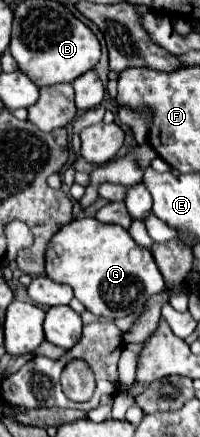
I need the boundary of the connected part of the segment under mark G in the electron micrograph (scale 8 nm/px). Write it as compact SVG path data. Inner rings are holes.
M80 218L64 224L58 228L58 232L50 238L50 244L46 244L46 276L54 282L68 284L74 290L74 296L96 316L104 316L110 320L124 318L132 312L138 312L144 308L144 288L150 288L152 282L152 296L162 292L164 278L152 258L152 252L146 248L140 248L130 234L122 226L104 224L96 218Z

